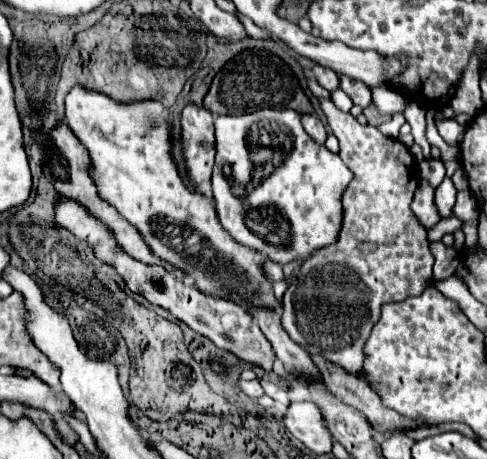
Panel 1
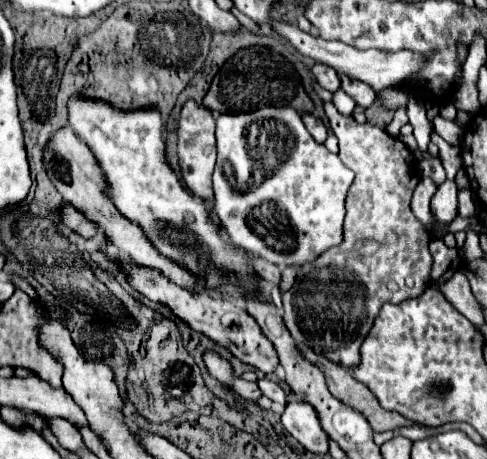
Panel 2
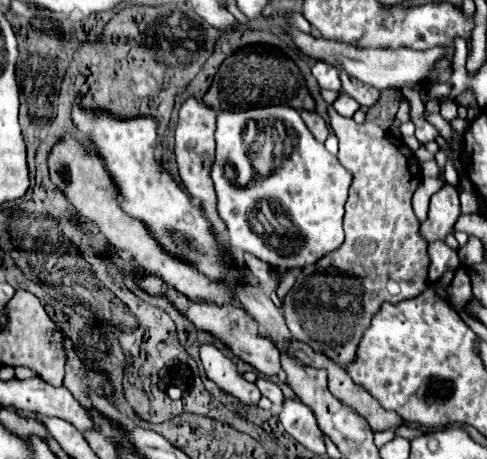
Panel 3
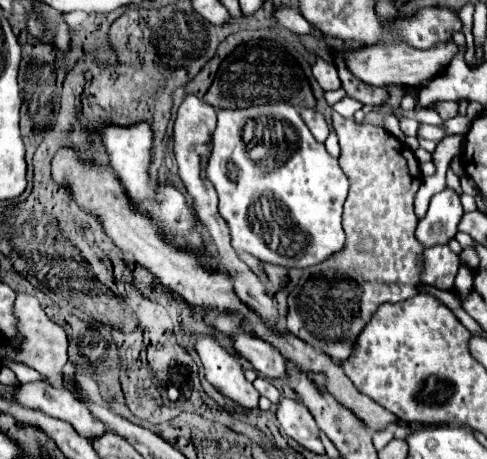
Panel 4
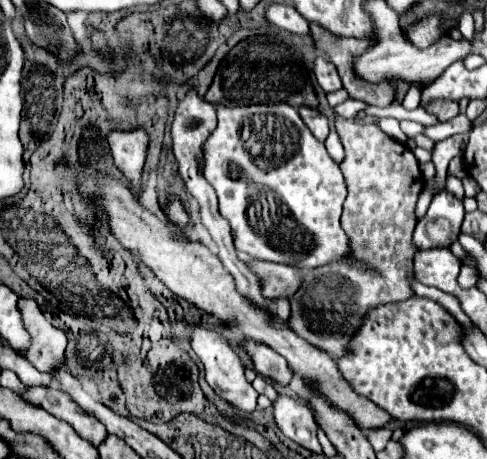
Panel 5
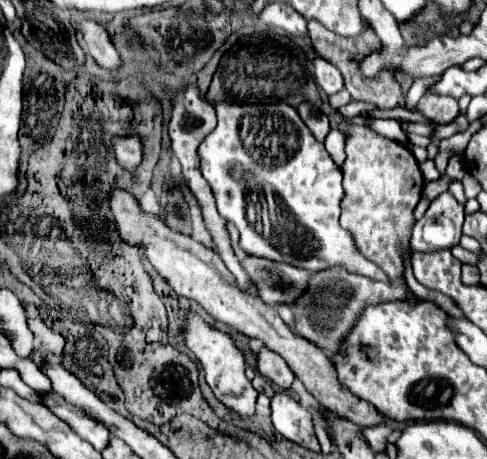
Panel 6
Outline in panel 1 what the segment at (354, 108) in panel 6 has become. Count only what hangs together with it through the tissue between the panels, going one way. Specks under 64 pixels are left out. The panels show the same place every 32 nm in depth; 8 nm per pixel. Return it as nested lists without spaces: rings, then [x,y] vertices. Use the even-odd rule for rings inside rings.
[[[336,88],[332,92],[332,102],[342,110],[342,112],[350,112],[350,108],[354,106],[354,102],[348,98],[348,94],[342,88]]]

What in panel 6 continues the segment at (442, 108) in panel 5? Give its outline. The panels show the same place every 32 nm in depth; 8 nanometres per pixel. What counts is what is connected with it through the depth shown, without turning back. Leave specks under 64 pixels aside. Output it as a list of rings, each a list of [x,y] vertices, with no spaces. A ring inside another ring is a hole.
[[[430,92],[424,94],[422,100],[410,110],[424,114],[424,118],[430,120],[432,124],[450,124],[460,114],[456,98],[438,96],[438,94],[430,94]]]

